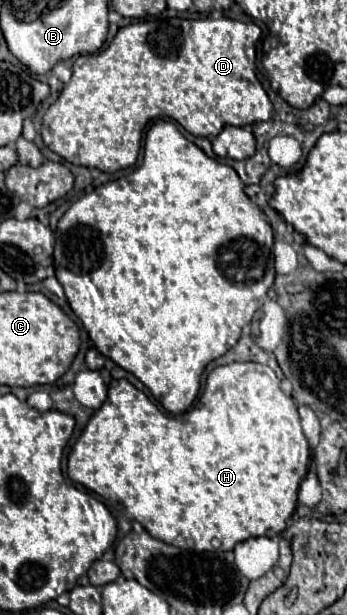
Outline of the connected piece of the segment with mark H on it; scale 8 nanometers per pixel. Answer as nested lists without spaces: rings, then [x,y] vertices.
[[[230,363],[210,371],[206,379],[206,389],[192,410],[172,416],[162,413],[142,391],[138,391],[126,379],[120,379],[118,385],[110,387],[108,399],[92,415],[84,433],[72,447],[68,455],[68,477],[72,481],[82,483],[87,490],[94,491],[99,497],[122,503],[125,515],[132,521],[138,521],[152,537],[160,541],[178,545],[182,549],[196,549],[196,551],[216,551],[216,541],[218,541],[220,551],[232,551],[234,545],[238,545],[240,541],[246,541],[248,537],[276,537],[286,529],[286,523],[296,509],[298,487],[308,473],[308,461],[310,461],[310,447],[300,427],[296,403],[290,395],[282,393],[280,379],[276,377],[276,373],[262,363]]]

